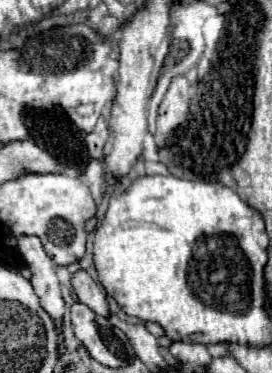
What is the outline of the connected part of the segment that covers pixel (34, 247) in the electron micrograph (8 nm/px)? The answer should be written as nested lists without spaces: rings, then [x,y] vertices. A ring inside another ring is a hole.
[[[20,236],[18,238],[18,252],[22,254],[22,258],[28,264],[28,270],[32,274],[30,282],[40,298],[42,308],[52,316],[58,336],[60,336],[60,342],[62,342],[62,328],[64,328],[62,318],[66,312],[66,304],[60,294],[60,284],[56,278],[54,264],[46,256],[42,242],[36,236]]]

